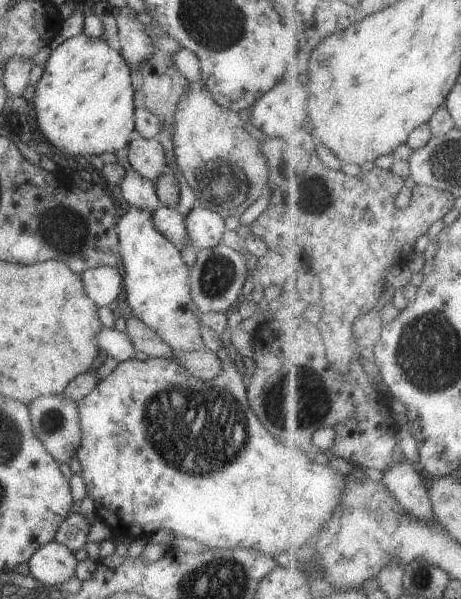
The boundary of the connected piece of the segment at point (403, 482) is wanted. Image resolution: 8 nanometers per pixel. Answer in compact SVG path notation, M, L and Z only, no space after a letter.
M408 460L399 462L384 472L383 483L403 502L410 514L427 521L435 521L437 514L430 490L424 484L424 476L416 470L416 464Z

